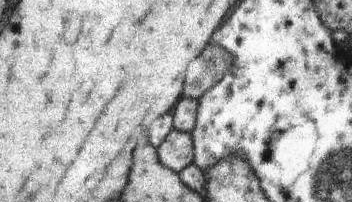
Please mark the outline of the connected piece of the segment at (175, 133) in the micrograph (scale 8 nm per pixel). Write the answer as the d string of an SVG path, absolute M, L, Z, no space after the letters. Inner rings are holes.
M175 128L159 148L159 153L167 167L182 174L194 162L194 139L191 133Z

